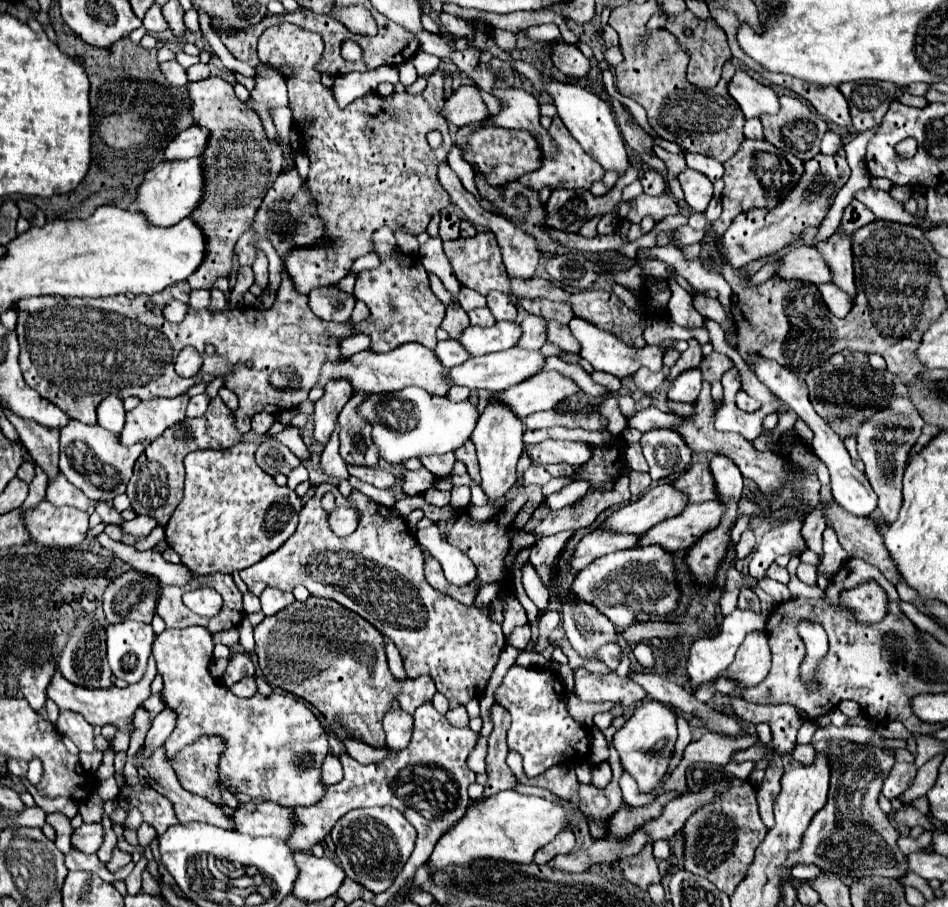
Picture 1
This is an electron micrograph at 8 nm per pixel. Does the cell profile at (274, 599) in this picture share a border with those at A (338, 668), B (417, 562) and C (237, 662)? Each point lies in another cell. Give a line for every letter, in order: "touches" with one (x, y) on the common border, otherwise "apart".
A: touches (281, 610)
B: touches (274, 587)
C: apart

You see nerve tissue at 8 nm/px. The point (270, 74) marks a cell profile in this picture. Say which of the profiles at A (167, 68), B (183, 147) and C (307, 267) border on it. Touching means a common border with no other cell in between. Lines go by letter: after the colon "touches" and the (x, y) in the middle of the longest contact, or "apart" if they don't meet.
A: apart
B: apart
C: touches (286, 90)

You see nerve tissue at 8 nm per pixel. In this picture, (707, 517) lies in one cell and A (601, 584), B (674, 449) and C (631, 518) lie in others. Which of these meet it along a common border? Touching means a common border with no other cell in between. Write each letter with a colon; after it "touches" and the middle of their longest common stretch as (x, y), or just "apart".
A: touches (657, 545)
B: apart
C: touches (664, 519)

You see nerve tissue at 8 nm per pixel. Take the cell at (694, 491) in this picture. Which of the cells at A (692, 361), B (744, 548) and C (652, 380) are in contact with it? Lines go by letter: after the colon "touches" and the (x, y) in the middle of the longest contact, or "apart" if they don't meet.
A: apart
B: apart
C: apart

